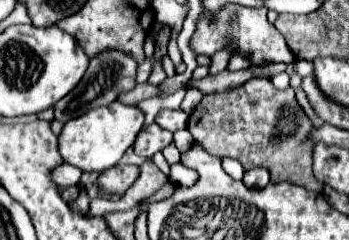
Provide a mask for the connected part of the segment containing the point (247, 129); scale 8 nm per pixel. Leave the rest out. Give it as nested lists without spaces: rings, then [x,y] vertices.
[[[257,76],[229,92],[207,94],[201,98],[201,102],[195,106],[193,113],[189,116],[187,129],[208,153],[225,156],[225,158],[235,158],[243,164],[243,170],[261,166],[261,168],[269,170],[271,182],[299,184],[317,194],[321,194],[321,190],[323,190],[323,184],[317,182],[311,172],[313,140],[309,138],[309,132],[313,130],[313,122],[307,118],[307,114],[295,100],[293,88],[277,90],[269,78]]]

